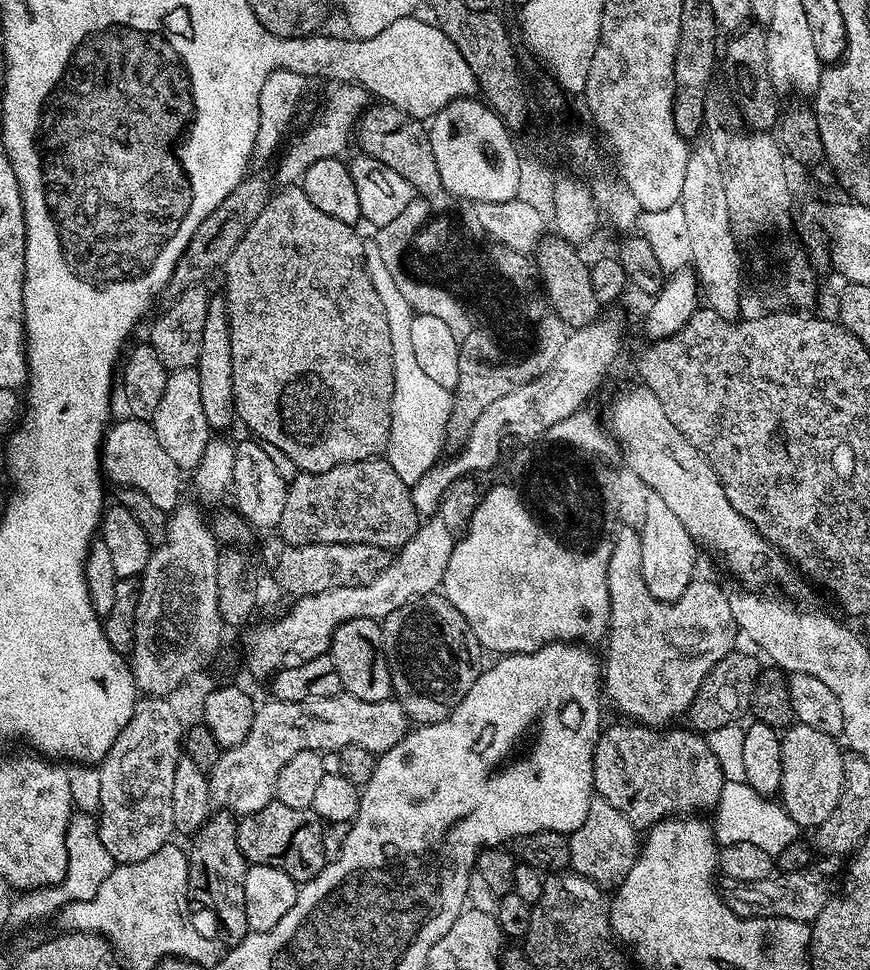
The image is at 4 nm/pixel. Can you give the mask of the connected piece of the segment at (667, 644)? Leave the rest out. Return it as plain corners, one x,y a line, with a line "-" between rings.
635,527
618,529
616,544
611,545
611,550
612,553
608,559
608,593
610,594
610,614
608,615
608,634
606,637
608,657
605,655
602,660
602,684
606,689
606,696
609,696
628,715
625,717
629,721
645,726
662,726
658,724
668,724
675,716
683,717
687,713
690,702
694,702
694,694
698,694
698,686
702,686
706,674
710,674
710,670
715,664
722,662
722,658
726,658
737,647
738,629
734,614
730,610
729,593
727,591
723,592
718,585
711,584
708,580
696,578
677,600
671,602
659,600
654,598
654,594
650,594
650,586
646,586
646,578
642,572
642,542
640,541
639,531

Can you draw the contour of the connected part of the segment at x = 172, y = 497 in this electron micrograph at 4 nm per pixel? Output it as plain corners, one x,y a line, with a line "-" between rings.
127,419
120,420
117,424
115,421
107,429
102,445
103,475
109,481
112,479
120,488
133,488
146,494
146,498
150,498
150,502
154,502
158,510
171,514
176,511
182,500
180,497
182,470
174,462
174,458
166,454
162,442
158,442
158,434
149,421

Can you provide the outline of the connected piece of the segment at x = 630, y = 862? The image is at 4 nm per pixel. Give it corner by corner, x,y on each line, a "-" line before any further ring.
593,795
586,822
582,822
582,826
578,826
578,830
568,836
568,845
570,868
577,876
585,876
587,880
593,880
601,886
619,886
626,874
630,874
636,861
638,830
623,814
614,810
610,802
606,802
601,796

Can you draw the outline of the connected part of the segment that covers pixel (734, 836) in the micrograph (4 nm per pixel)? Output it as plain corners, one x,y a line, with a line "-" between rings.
725,781
714,815
716,816
712,818
713,839
721,847
737,842
749,842
776,857
799,839
800,829
786,814
783,805
757,795
745,782

